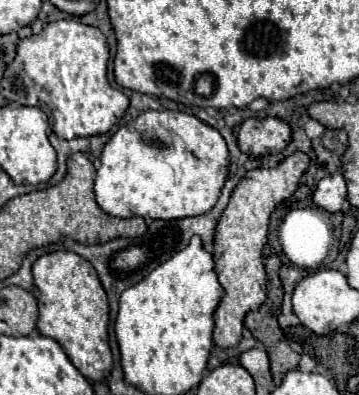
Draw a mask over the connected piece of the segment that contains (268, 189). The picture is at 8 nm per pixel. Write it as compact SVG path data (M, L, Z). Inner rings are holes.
M294 152L278 168L250 170L236 186L236 192L232 192L214 238L216 272L220 284L224 286L224 298L220 300L220 306L214 314L214 344L218 344L220 348L238 346L246 312L256 310L266 300L266 268L262 262L262 248L268 242L270 214L282 200L288 200L296 192L308 164L308 154Z

